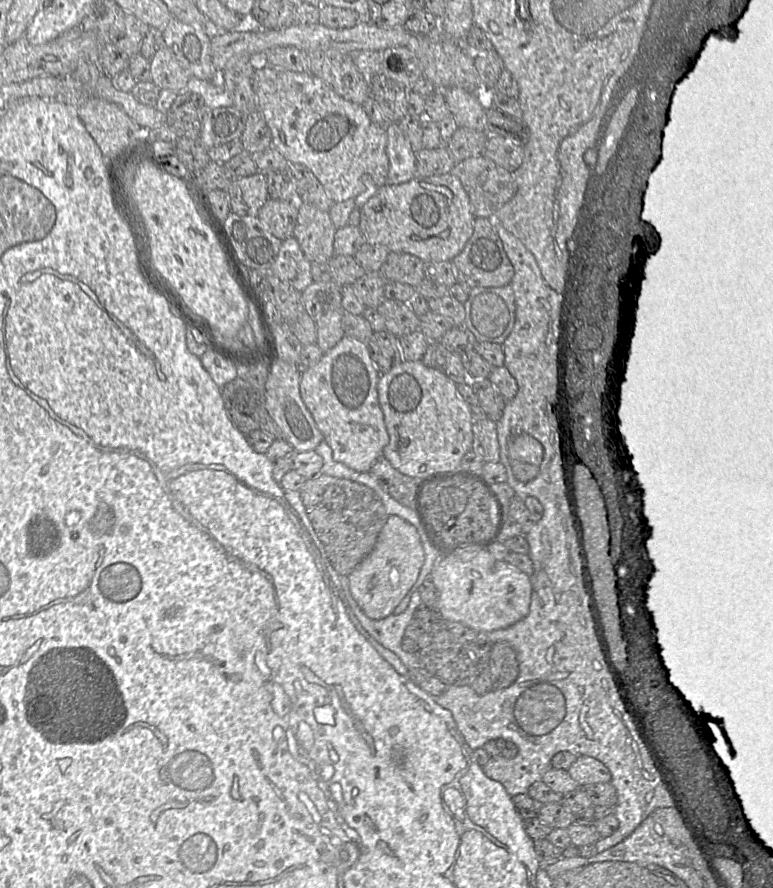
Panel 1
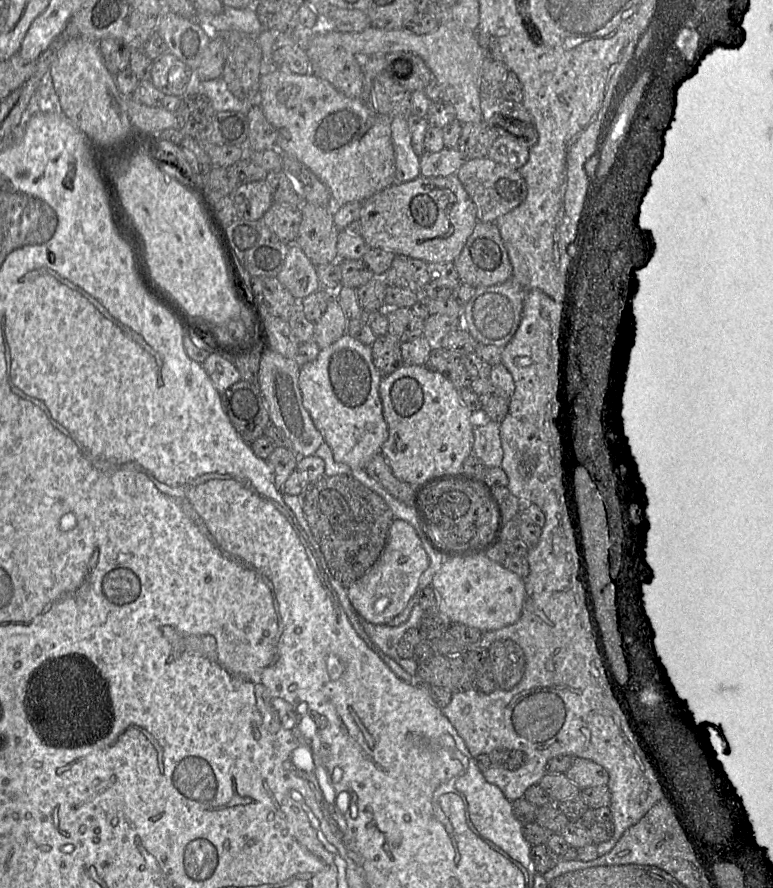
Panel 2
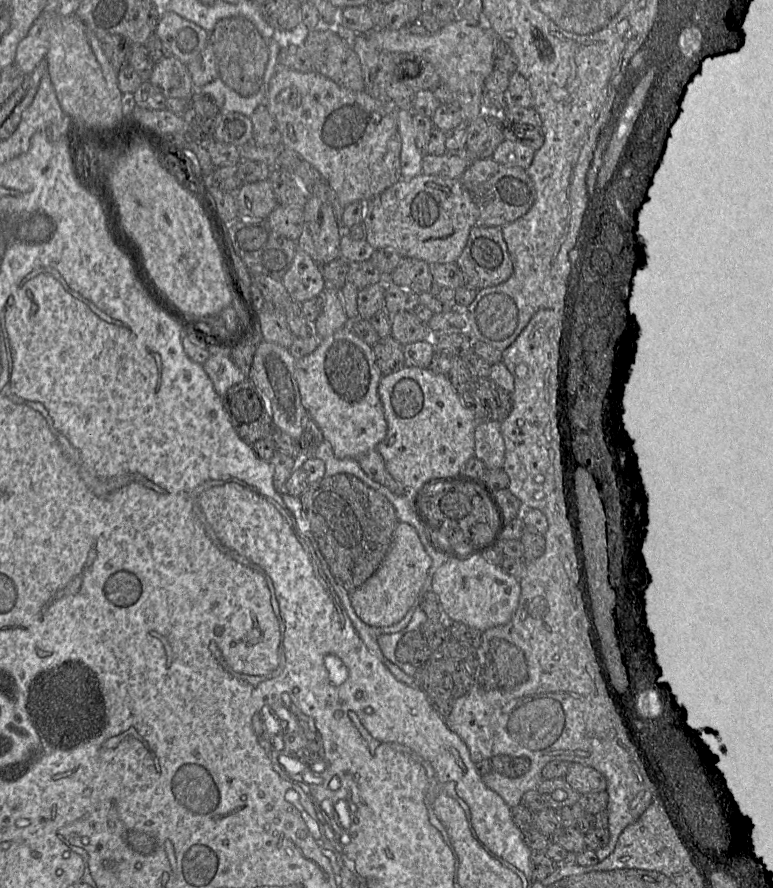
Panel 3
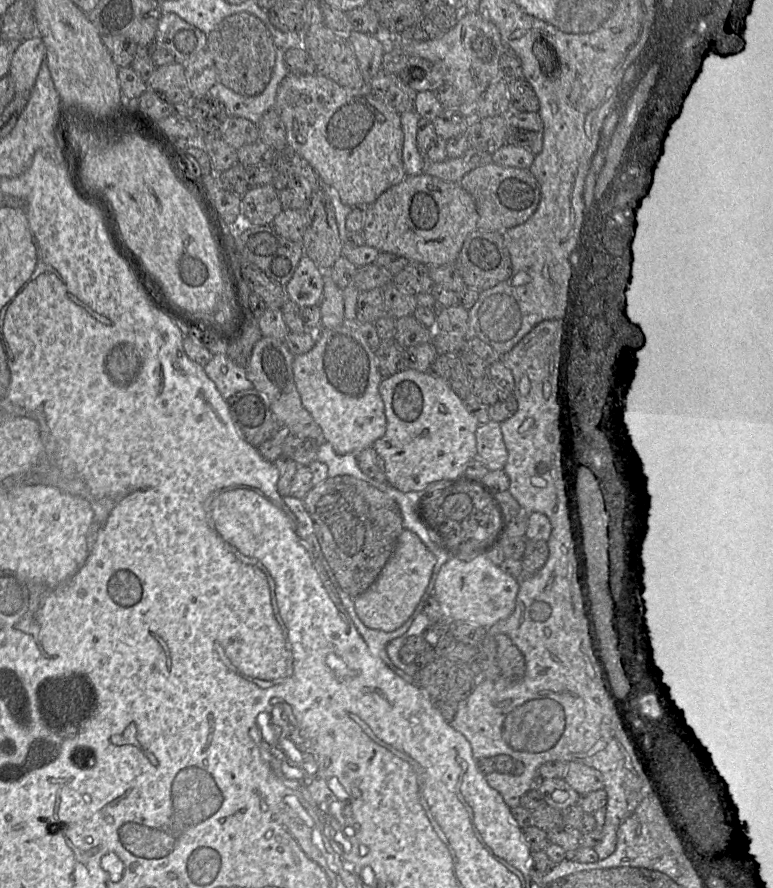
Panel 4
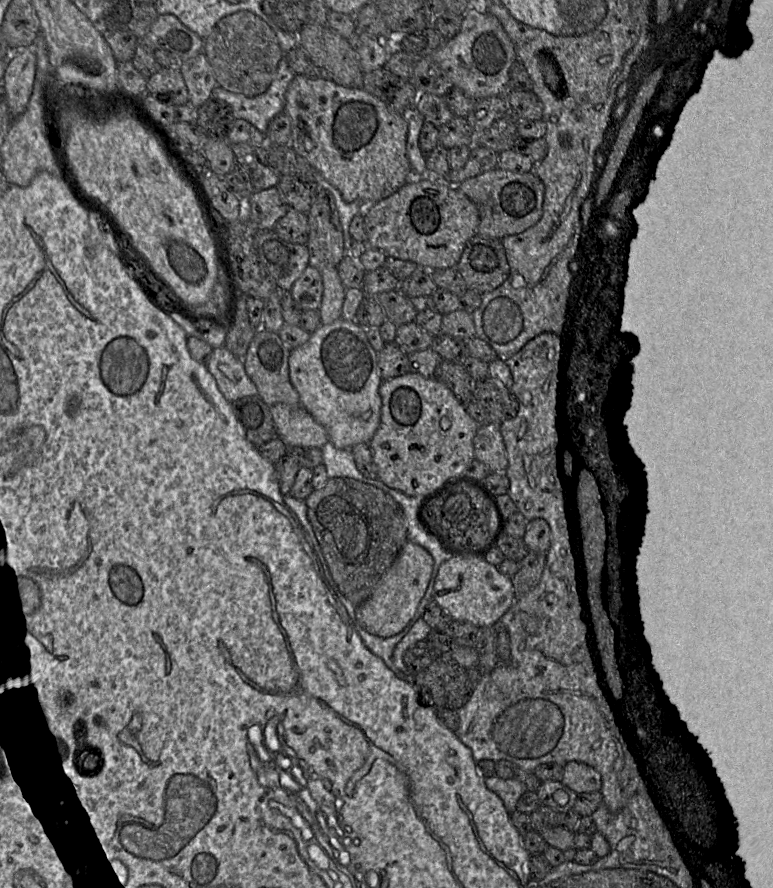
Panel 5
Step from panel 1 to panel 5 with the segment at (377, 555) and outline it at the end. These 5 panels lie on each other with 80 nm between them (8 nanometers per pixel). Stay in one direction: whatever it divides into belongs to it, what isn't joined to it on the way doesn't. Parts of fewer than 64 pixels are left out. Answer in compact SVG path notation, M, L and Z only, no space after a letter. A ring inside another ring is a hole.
M408 541L379 580L370 597L356 607L356 618L369 634L389 638L399 634L416 613L430 582L433 558L426 549Z

